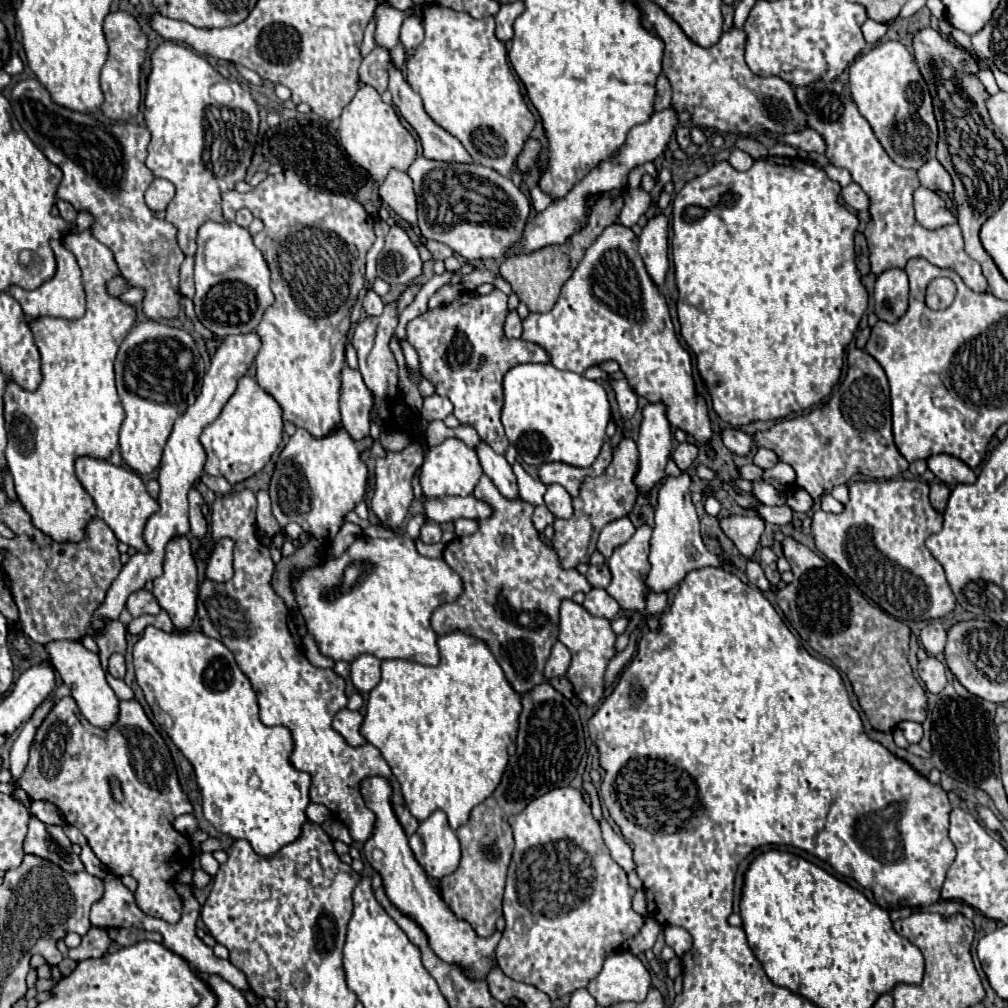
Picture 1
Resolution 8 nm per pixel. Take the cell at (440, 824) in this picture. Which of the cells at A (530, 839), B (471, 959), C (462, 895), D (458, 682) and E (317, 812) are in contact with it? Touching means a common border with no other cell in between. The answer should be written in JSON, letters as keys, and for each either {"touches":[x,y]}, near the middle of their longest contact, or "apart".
{"A":"apart","B":{"touches":[417,859]},"C":{"touches":[460,856]},"D":{"touches":[445,815]},"E":"apart"}

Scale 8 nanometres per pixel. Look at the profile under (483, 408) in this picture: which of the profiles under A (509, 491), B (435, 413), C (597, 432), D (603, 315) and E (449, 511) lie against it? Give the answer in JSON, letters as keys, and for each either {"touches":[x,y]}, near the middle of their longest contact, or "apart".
{"A":{"touches":[491,448]},"B":{"touches":[448,398]},"C":{"touches":[503,393]},"D":{"touches":[540,346]},"E":"apart"}

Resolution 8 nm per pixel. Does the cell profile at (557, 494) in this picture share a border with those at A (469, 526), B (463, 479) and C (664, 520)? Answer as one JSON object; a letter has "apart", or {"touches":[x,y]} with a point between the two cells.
{"A":"apart","B":"apart","C":"apart"}

